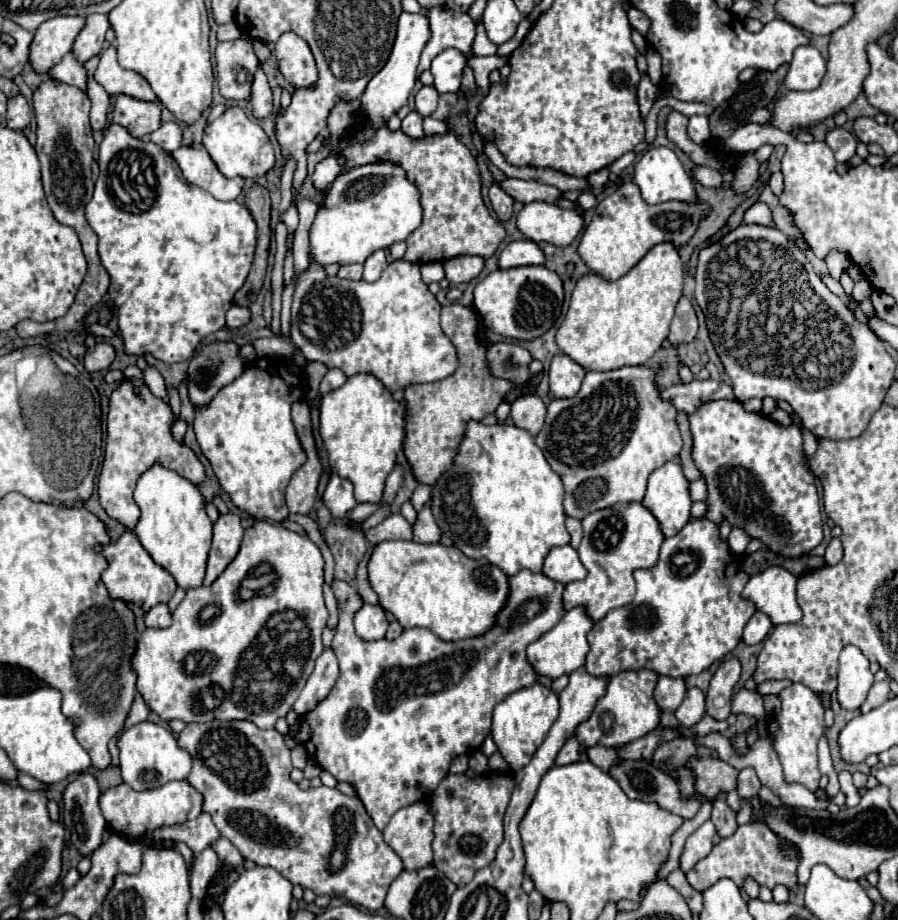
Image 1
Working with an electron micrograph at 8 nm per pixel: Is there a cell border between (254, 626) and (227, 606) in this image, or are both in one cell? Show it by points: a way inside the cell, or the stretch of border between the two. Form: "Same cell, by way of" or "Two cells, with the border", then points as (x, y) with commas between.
Same cell, by way of (241, 621)

